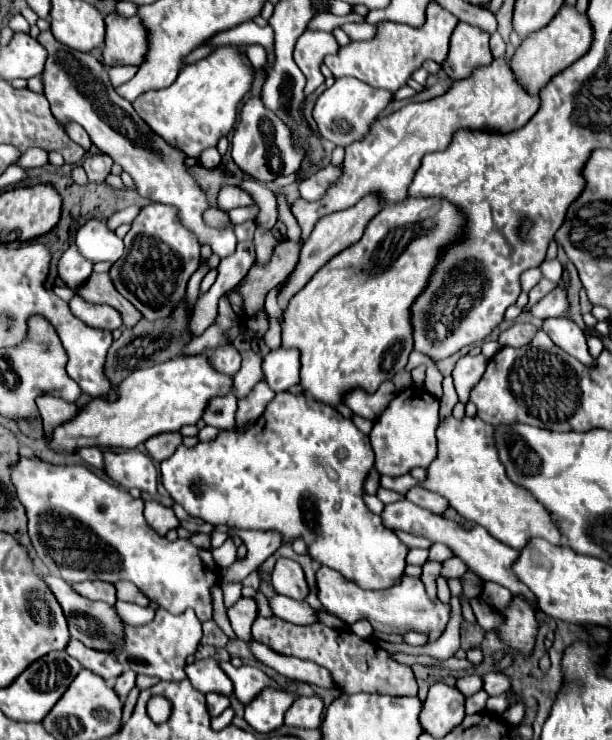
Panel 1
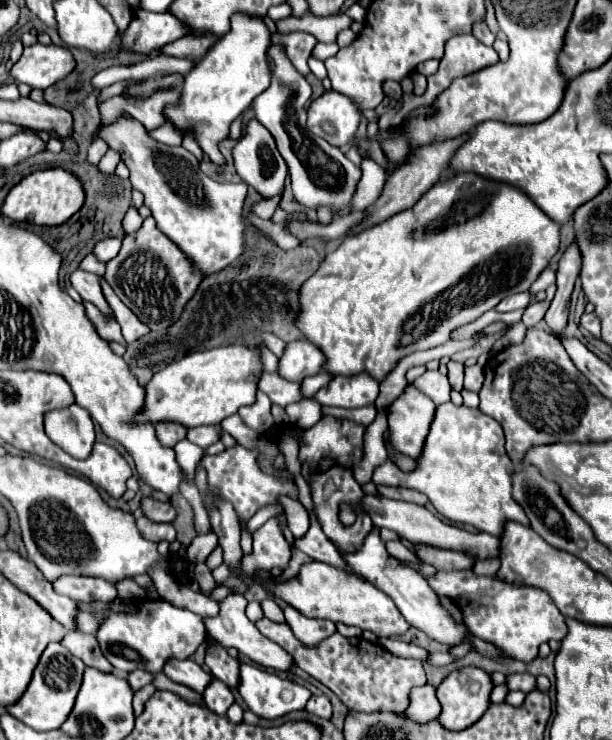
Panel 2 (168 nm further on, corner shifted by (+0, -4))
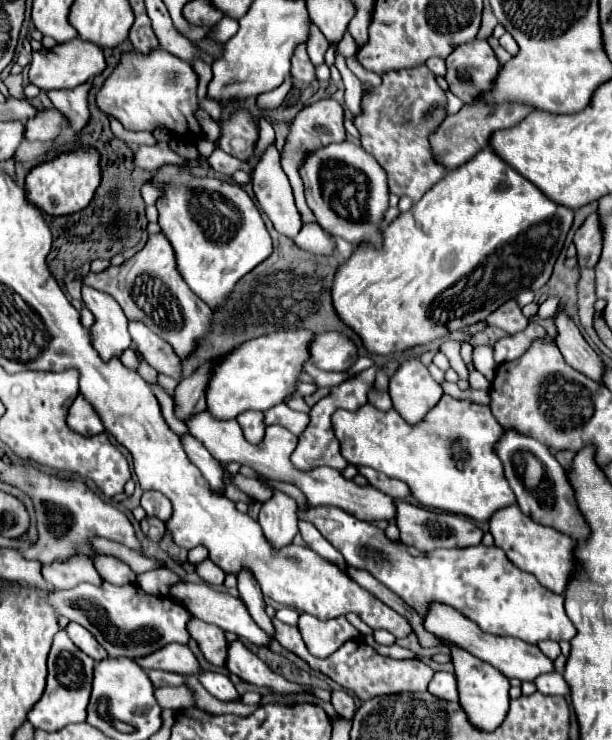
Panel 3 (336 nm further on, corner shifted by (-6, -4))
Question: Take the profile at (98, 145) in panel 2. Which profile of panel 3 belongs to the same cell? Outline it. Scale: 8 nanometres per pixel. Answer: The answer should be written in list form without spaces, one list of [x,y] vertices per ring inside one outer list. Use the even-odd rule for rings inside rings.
[[[152,50],[146,56],[126,54],[96,94],[96,102],[106,114],[114,114],[126,130],[152,132],[156,126],[166,126],[174,138],[194,140],[202,134],[192,116],[198,106],[196,86],[198,76],[192,66],[164,50]]]

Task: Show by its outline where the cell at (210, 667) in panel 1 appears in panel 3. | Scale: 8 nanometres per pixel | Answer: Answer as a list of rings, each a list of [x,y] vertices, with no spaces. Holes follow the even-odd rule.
[[[184,644],[164,646],[162,650],[156,650],[154,654],[140,658],[136,662],[146,670],[164,670],[164,672],[174,672],[182,676],[194,676],[202,672],[198,658]]]

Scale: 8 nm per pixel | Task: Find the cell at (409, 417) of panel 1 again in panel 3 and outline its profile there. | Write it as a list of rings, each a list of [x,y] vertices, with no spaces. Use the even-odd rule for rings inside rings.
[[[408,360],[390,380],[390,398],[394,410],[406,422],[416,426],[442,398],[442,386],[432,380],[428,368],[418,360]]]

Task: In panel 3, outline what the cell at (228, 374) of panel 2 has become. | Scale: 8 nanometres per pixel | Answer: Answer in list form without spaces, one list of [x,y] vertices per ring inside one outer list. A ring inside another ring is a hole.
[[[280,330],[246,340],[230,350],[230,354],[222,354],[218,366],[214,366],[214,378],[206,386],[206,410],[214,418],[230,420],[246,410],[264,412],[286,400],[294,390],[302,362],[308,360],[308,344],[312,338],[314,334],[308,330]]]

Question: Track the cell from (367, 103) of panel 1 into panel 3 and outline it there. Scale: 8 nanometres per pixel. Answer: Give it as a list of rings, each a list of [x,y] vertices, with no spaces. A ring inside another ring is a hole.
[[[326,98],[326,100],[318,100],[306,108],[302,108],[298,112],[298,116],[294,118],[292,126],[290,126],[290,134],[288,134],[288,140],[286,140],[286,146],[284,146],[284,152],[282,152],[282,170],[286,172],[288,180],[290,180],[290,186],[294,190],[294,198],[296,198],[296,206],[302,214],[302,222],[316,222],[314,220],[314,214],[312,210],[308,208],[306,204],[306,198],[304,198],[304,186],[302,186],[302,180],[298,176],[298,164],[302,162],[304,154],[310,152],[310,150],[316,150],[318,146],[324,146],[324,144],[332,144],[332,142],[344,142],[346,140],[346,130],[344,130],[344,110],[342,110],[342,104],[336,102],[334,98]]]

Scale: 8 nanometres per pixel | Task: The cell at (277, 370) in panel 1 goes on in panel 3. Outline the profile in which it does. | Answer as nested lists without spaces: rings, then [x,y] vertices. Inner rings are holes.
[[[324,332],[310,342],[310,362],[328,372],[344,372],[356,360],[356,346],[338,332]]]

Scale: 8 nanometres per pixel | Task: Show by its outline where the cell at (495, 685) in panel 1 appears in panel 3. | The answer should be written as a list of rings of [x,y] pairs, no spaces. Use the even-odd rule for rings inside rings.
[[[550,672],[550,674],[540,674],[536,680],[534,680],[534,684],[536,684],[536,688],[538,688],[538,692],[542,692],[542,694],[568,694],[570,692],[570,688],[568,688],[568,684],[564,682],[564,678],[562,678],[562,674],[558,674],[558,672]]]

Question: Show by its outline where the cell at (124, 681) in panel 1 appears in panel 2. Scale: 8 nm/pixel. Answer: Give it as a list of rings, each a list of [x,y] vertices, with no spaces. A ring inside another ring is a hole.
[[[134,670],[132,674],[128,674],[128,682],[132,686],[132,690],[140,690],[142,686],[150,684],[154,680],[154,674],[146,672],[146,670]]]

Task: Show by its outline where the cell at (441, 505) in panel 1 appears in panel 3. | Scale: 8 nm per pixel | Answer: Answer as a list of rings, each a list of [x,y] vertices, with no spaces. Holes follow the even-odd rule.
[[[360,466],[360,474],[366,476],[366,480],[368,480],[374,488],[378,488],[380,492],[384,492],[384,494],[396,498],[396,500],[406,500],[406,498],[412,496],[412,494],[410,494],[410,488],[408,488],[402,480],[388,478],[388,476],[384,476],[384,474],[380,474],[380,472],[372,470],[372,468],[364,468],[364,466]]]

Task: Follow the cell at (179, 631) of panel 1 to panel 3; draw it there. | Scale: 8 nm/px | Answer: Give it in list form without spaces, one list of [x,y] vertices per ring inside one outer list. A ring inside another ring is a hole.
[[[104,582],[102,586],[80,584],[72,590],[54,590],[48,596],[48,600],[62,616],[90,630],[110,658],[124,656],[136,660],[146,654],[152,654],[154,650],[160,650],[170,642],[188,644],[190,640],[188,622],[194,618],[194,614],[190,614],[184,606],[178,606],[174,598],[146,594],[136,584],[124,586],[112,586],[108,582]]]

